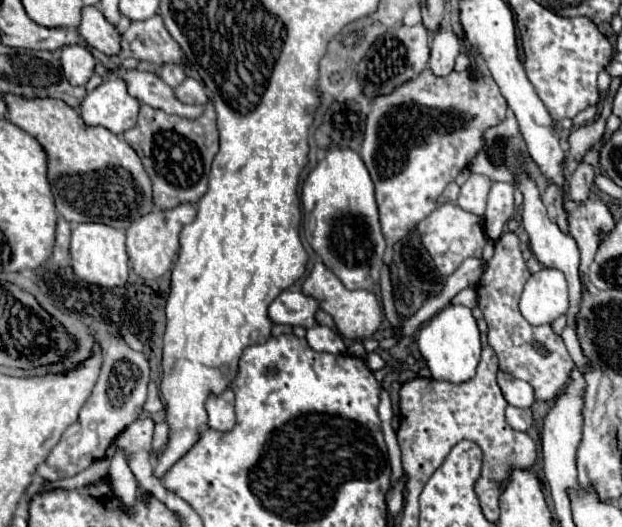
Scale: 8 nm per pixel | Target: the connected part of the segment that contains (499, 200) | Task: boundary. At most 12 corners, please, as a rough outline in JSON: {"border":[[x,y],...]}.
{"border":[[493,182],[485,212],[487,240],[495,242],[515,214],[513,184]]}

